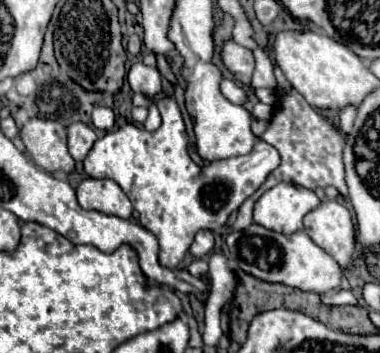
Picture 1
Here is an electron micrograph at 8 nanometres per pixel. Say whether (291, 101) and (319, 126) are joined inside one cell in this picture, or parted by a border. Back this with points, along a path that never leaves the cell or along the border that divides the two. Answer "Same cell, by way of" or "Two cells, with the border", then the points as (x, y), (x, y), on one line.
Same cell, by way of (304, 115)

